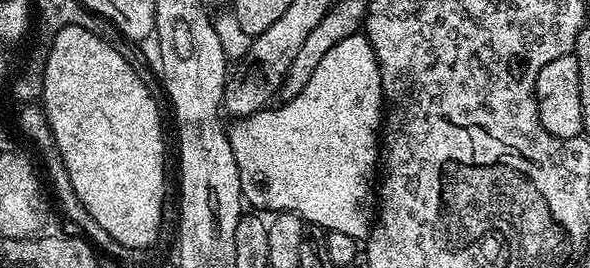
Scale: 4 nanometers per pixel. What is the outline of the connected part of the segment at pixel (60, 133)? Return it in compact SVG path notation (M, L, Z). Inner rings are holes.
M63 27L58 31L53 40L48 42L45 55L45 67L41 75L40 104L45 111L45 118L49 124L51 135L57 144L59 155L67 169L67 175L71 179L71 187L75 195L79 195L79 203L87 207L87 215L111 235L115 243L121 245L122 250L145 249L157 237L161 229L161 212L165 209L165 137L161 134L161 113L157 110L157 101L153 98L154 90L139 79L133 70L133 62L126 54L115 51L115 47L109 45L108 40L100 33L92 33L83 27Z

